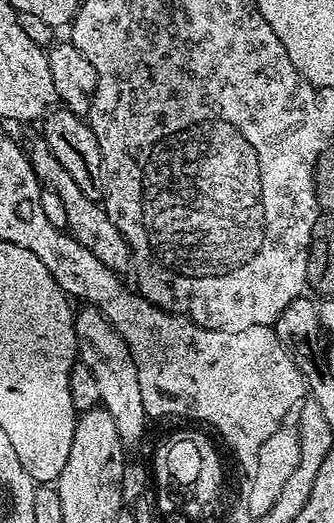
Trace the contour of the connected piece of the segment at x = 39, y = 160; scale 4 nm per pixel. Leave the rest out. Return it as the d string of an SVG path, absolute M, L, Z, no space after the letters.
M42 137L36 138L35 144L29 147L29 158L33 165L33 173L38 177L40 184L46 190L57 193L57 197L61 197L67 218L66 230L74 235L77 241L81 241L81 245L85 245L85 249L89 249L89 253L93 253L93 257L101 261L101 265L105 265L116 273L123 273L126 267L128 270L132 266L131 250L121 229L117 229L117 225L109 221L106 211L96 200L85 197L85 193L81 193L81 188L73 181L73 177L69 177L61 161L57 161L57 157L49 153L49 145L45 145Z

